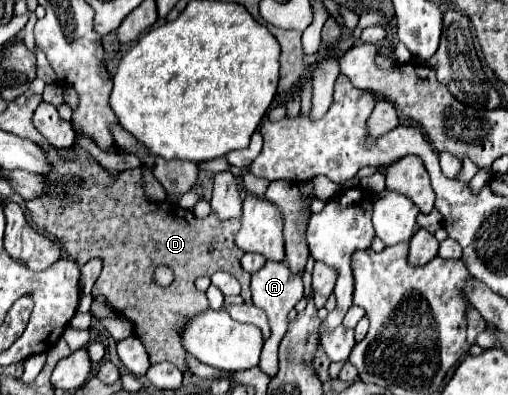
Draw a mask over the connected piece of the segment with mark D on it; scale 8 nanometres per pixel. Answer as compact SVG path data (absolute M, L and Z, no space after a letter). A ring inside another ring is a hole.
M41 143L37 145L45 153L45 157L49 157L49 163L53 165L53 169L45 175L49 193L43 193L37 199L25 201L33 225L37 227L41 235L47 235L53 241L59 241L69 253L69 257L77 261L79 265L85 265L87 259L99 257L103 261L103 271L97 283L93 285L93 295L105 297L105 301L115 309L115 313L133 321L135 335L143 341L151 363L169 361L185 373L187 371L187 363L183 359L185 349L181 347L181 341L173 329L177 323L193 317L195 313L209 309L207 297L195 289L195 279L203 275L213 275L215 271L227 271L239 279L243 291L249 291L251 275L241 269L243 251L233 241L235 233L241 227L241 219L221 221L215 213L199 219L193 215L193 211L183 209L177 203L147 201L143 197L143 179L141 179L139 167L127 169L119 173L117 177L113 177L85 149L77 145L73 147L73 153L77 155L75 159L65 159L57 151L45 149ZM159 265L167 265L175 271L175 281L169 287L159 287L153 283L153 271Z

